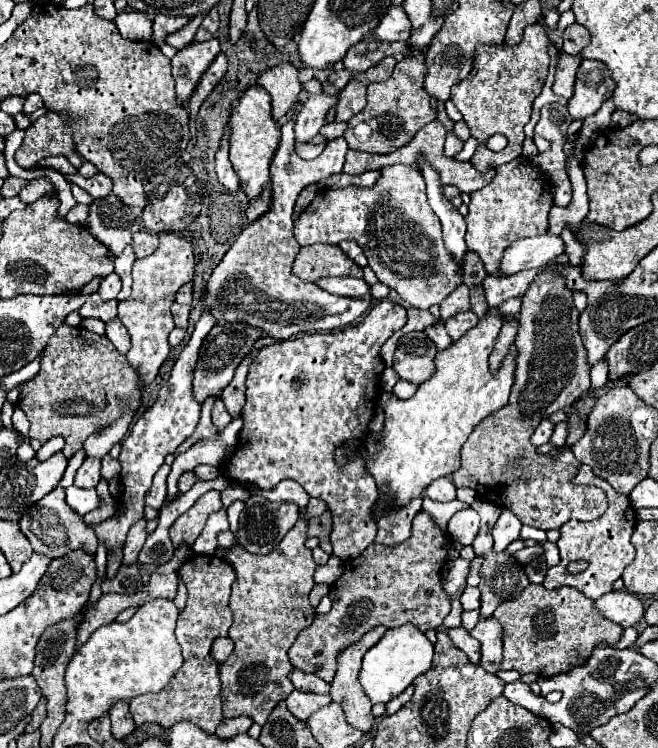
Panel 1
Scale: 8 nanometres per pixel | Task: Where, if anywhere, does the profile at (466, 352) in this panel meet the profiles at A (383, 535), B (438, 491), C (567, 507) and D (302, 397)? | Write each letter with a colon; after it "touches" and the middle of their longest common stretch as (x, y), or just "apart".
A: touches (405, 503)
B: touches (433, 481)
C: touches (491, 413)
D: touches (366, 467)

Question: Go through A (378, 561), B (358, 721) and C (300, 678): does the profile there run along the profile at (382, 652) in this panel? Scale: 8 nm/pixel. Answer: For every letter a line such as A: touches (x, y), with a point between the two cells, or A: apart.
A: touches (410, 623)
B: touches (361, 667)
C: apart

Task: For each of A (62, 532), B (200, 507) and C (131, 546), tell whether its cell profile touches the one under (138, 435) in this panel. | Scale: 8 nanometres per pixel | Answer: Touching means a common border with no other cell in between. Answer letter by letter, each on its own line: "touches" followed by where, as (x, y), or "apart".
A: touches (96, 534)
B: apart
C: touches (131, 527)

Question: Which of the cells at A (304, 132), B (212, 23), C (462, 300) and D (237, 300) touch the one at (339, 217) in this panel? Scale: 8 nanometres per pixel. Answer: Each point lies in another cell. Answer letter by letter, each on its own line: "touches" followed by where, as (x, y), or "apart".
A: apart
B: apart
C: touches (450, 293)
D: touches (295, 237)

